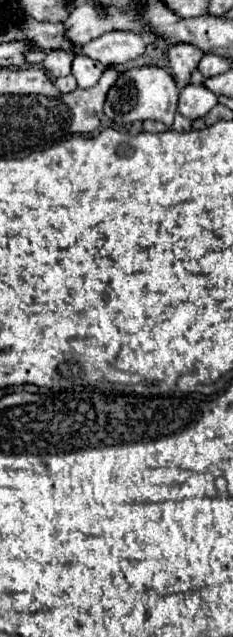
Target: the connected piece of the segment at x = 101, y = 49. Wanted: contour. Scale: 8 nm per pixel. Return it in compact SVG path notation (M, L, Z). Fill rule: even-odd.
M121 30L105 32L95 40L91 40L89 44L83 44L79 50L81 56L95 58L107 68L123 66L129 60L139 58L143 52L145 52L143 38L135 32L121 32Z

